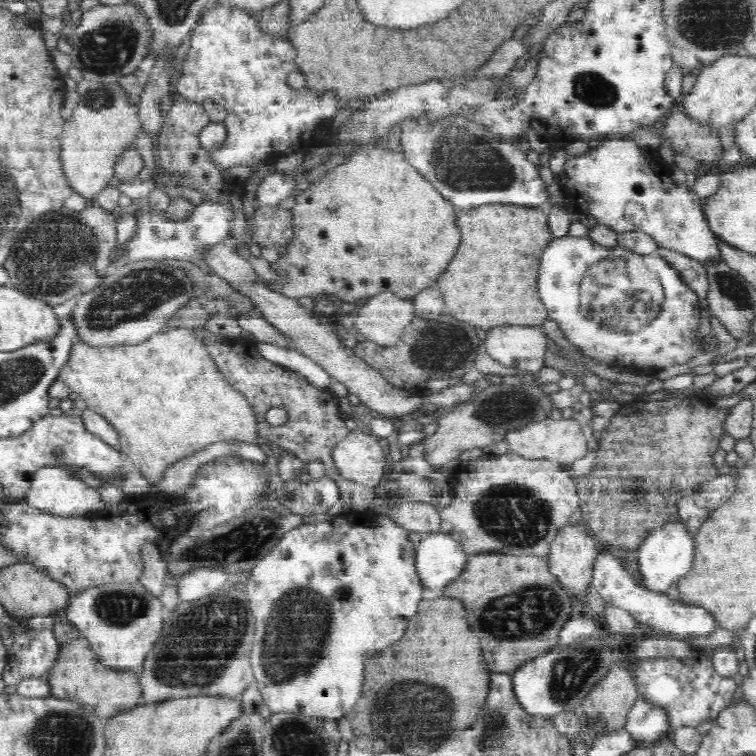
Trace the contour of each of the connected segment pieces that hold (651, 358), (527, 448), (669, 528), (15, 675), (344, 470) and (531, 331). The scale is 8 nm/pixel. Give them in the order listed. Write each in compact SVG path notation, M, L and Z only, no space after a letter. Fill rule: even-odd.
M562 236L554 238L546 246L538 274L540 298L550 319L558 323L573 346L597 362L654 378L664 367L687 363L703 352L716 351L718 347L715 336L702 340L696 338L700 310L706 307L706 303L682 283L678 272L658 252L643 257L641 254L626 253L617 245L603 246L588 236Z
M575 418L559 421L552 419L530 422L522 428L506 433L505 440L510 446L509 451L530 460L548 460L553 463L572 464L579 458L584 458L592 448L592 440L583 423Z
M681 520L655 528L651 536L636 549L640 572L644 576L643 587L652 592L665 593L670 584L674 584L690 572L695 558L694 550L694 535L690 535L688 527Z
M28 629L15 635L8 651L8 664L2 673L3 681L7 685L17 685L30 677L46 679L61 647L52 629L40 631Z
M361 425L336 444L331 457L344 478L373 488L381 484L389 461L384 442Z
M500 326L486 334L484 348L496 362L533 374L544 367L548 336L542 326Z

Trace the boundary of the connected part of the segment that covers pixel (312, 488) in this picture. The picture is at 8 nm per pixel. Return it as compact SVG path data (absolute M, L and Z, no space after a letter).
M328 475L298 487L290 497L290 511L297 515L322 514L340 501L337 482Z

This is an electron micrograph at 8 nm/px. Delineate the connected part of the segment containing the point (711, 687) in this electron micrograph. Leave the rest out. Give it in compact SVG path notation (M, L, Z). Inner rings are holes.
M656 656L634 664L631 669L635 670L633 678L639 686L640 696L655 707L664 709L668 715L668 726L673 729L696 727L704 720L714 720L734 701L735 692L739 690L733 678L720 676L706 658L684 660Z

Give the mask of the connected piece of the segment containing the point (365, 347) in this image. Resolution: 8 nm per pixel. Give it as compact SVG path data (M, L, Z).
M443 313L433 320L422 320L415 316L392 349L379 349L374 342L366 339L364 342L357 342L352 351L368 366L378 370L392 386L413 392L420 382L428 380L459 382L474 366L480 337L474 334L474 328L470 324L452 318L449 313Z

